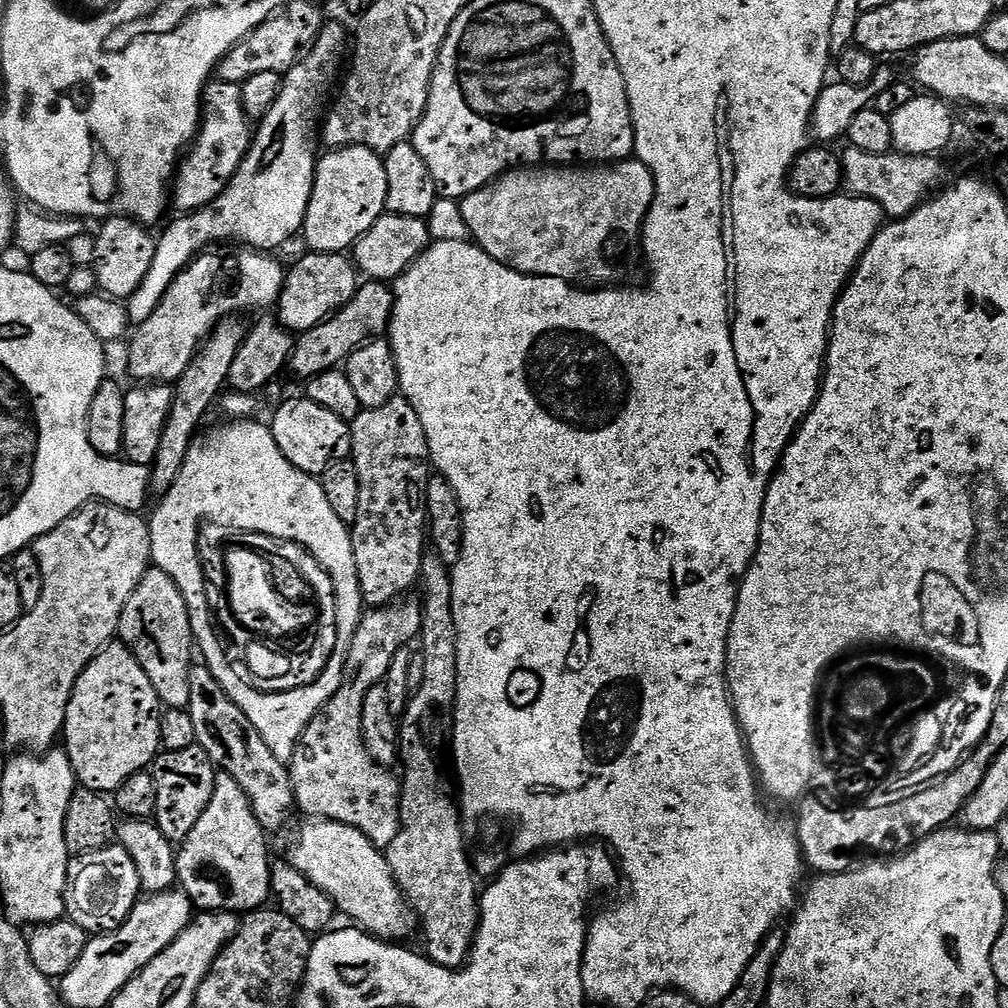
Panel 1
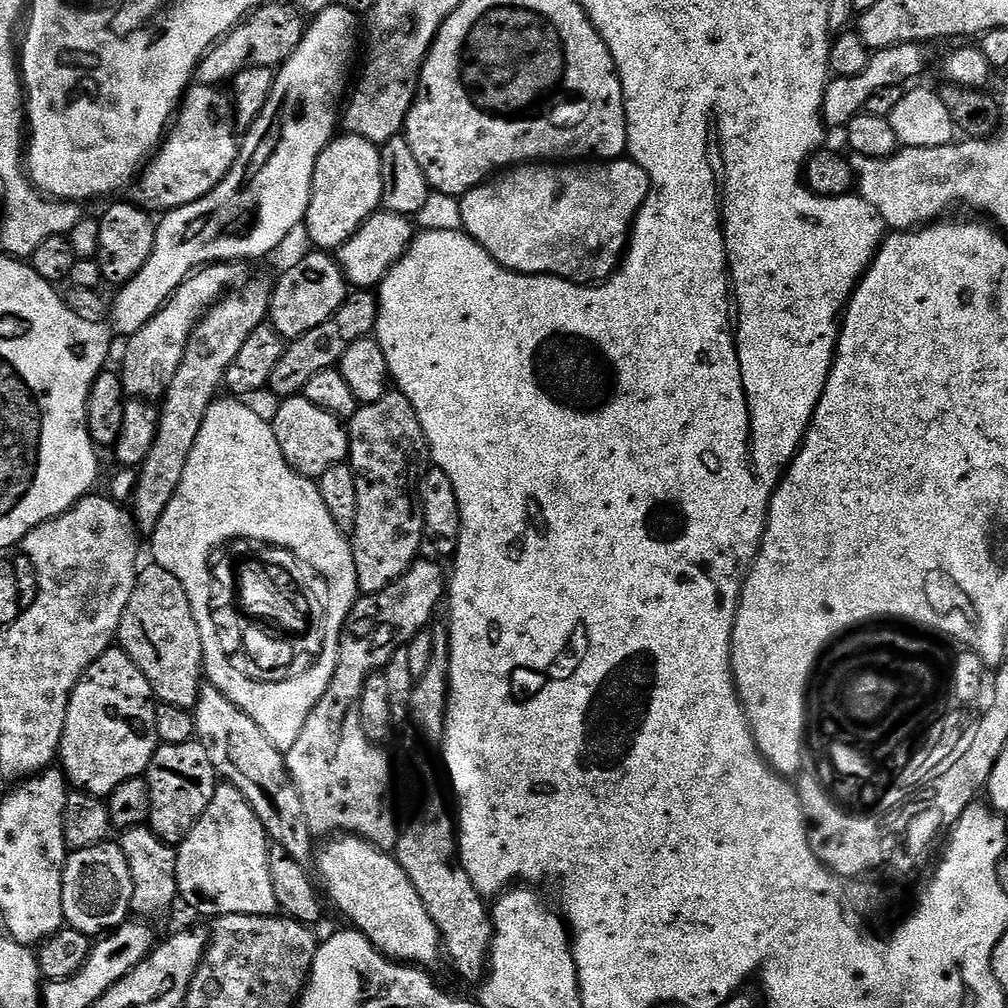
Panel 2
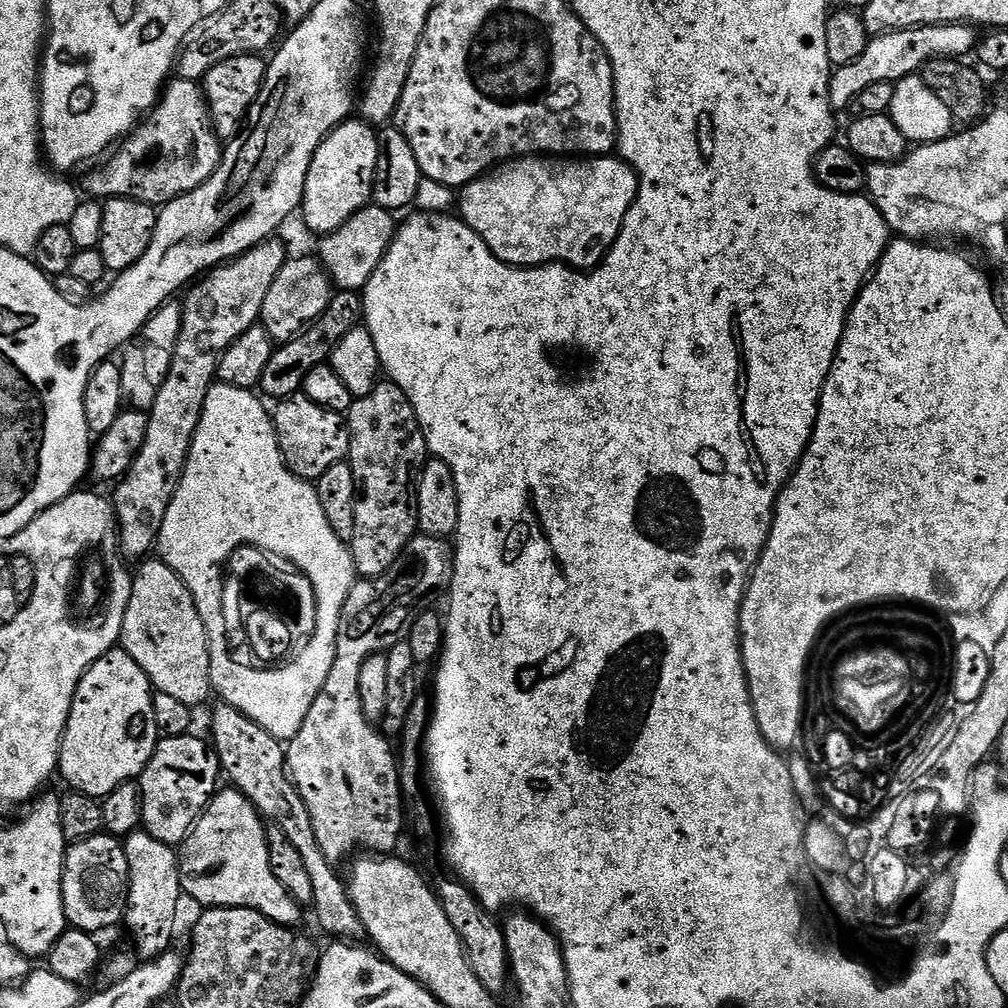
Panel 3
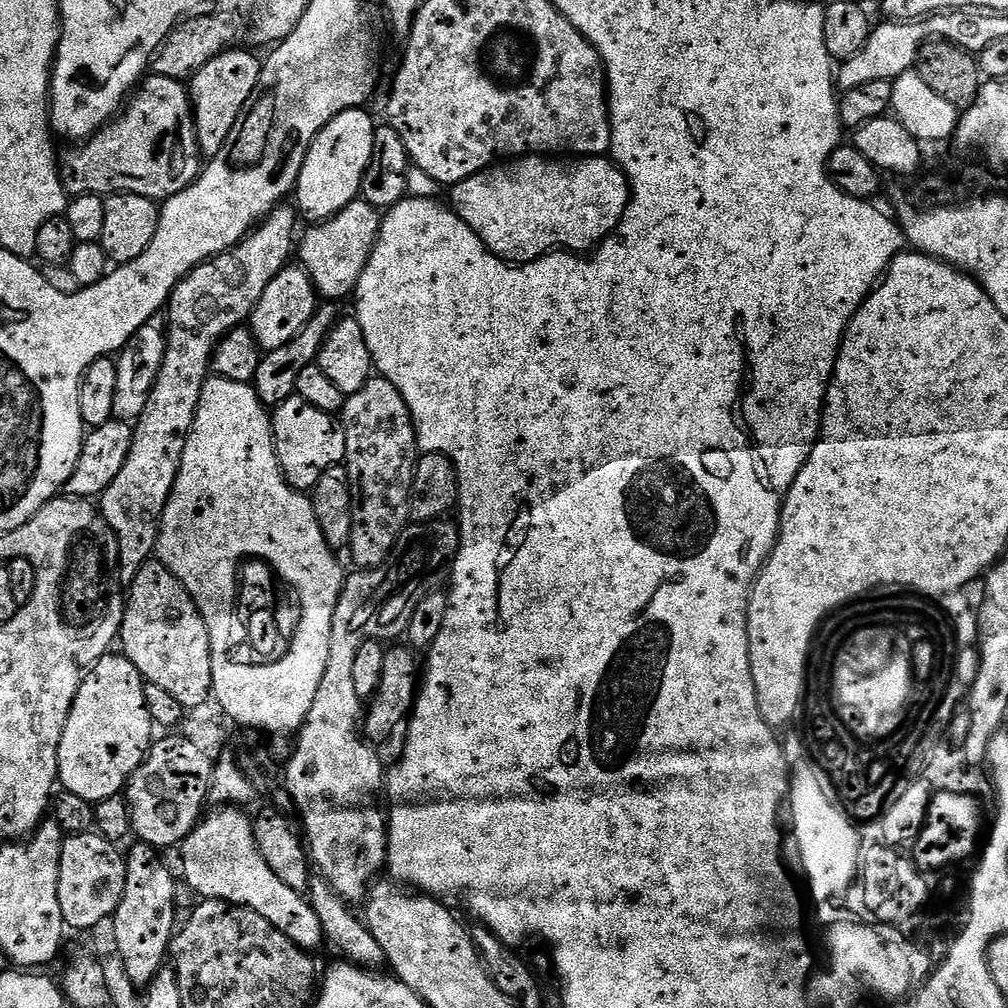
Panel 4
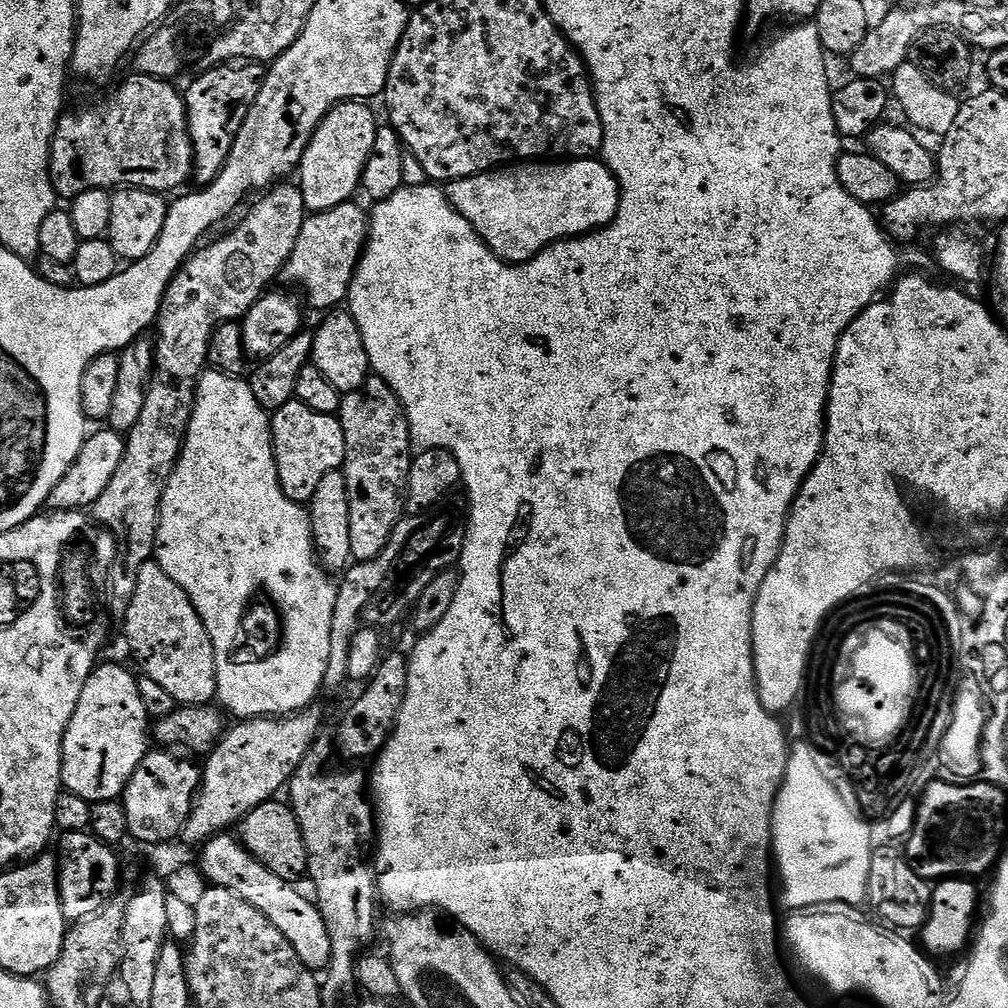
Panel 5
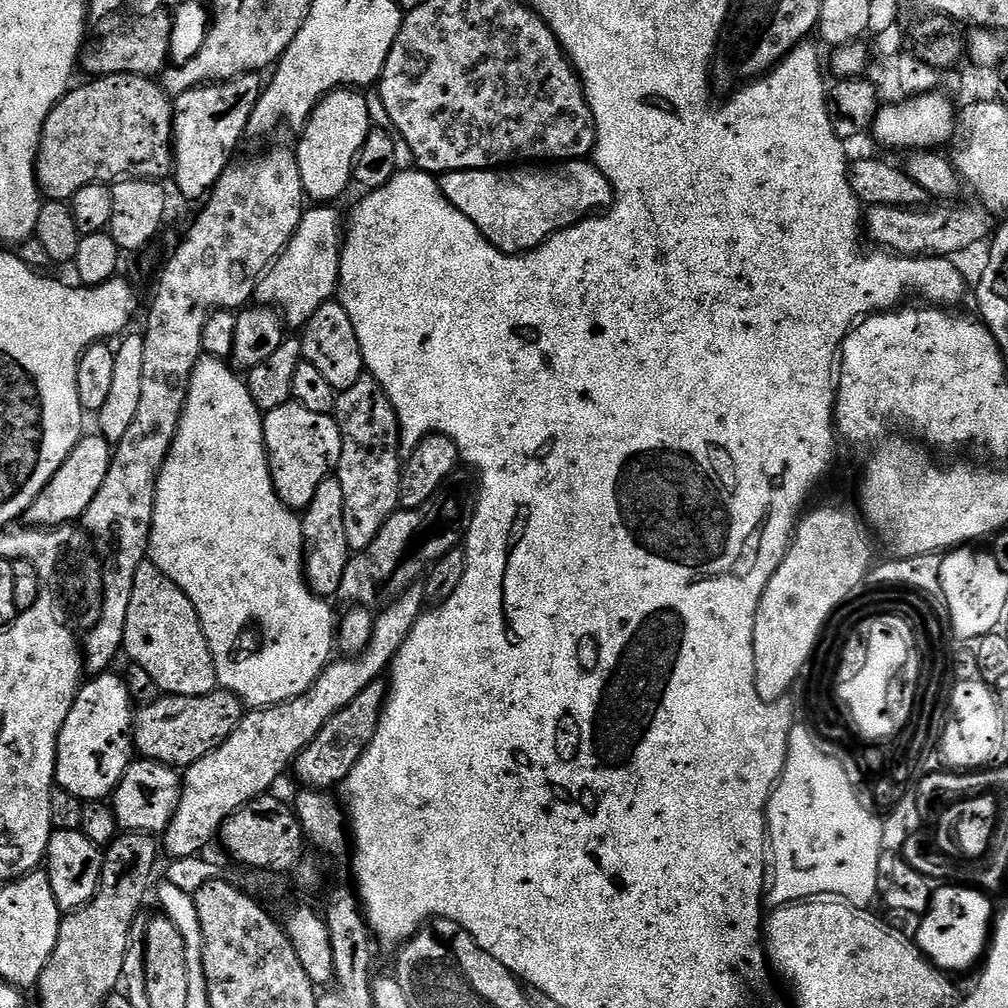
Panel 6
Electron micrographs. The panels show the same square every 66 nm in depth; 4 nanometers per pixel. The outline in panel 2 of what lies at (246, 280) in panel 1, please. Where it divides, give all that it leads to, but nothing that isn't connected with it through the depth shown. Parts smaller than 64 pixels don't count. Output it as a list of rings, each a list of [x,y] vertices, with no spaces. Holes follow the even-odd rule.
[[[221,262],[193,272],[182,286],[178,286],[176,293],[163,304],[158,314],[154,314],[154,318],[150,318],[142,330],[128,337],[125,362],[118,368],[120,380],[124,383],[125,397],[139,398],[145,402],[156,402],[163,397],[182,362],[182,354],[186,350],[192,328],[201,315],[229,291],[232,272],[228,268],[231,267]]]

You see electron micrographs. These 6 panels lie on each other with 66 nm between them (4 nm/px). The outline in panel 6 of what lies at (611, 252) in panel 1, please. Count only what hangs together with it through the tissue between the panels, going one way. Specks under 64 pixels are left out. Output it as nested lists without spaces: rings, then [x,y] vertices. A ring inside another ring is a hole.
[[[565,160],[563,162],[548,162],[543,166],[504,166],[499,170],[494,168],[479,168],[478,170],[458,170],[445,172],[439,177],[442,194],[500,252],[523,254],[532,251],[543,240],[548,240],[556,232],[574,226],[589,214],[599,213],[611,205],[614,197],[612,184],[601,174],[595,163],[583,160]]]

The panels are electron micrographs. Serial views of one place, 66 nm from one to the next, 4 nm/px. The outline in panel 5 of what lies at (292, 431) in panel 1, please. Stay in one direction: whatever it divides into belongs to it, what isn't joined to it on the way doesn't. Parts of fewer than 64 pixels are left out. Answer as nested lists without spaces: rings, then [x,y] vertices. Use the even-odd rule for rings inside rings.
[[[293,398],[286,406],[271,413],[272,453],[276,459],[278,482],[286,494],[296,504],[307,506],[312,503],[314,490],[326,474],[341,471],[346,454],[346,438],[336,416],[318,414],[310,410],[301,400]]]

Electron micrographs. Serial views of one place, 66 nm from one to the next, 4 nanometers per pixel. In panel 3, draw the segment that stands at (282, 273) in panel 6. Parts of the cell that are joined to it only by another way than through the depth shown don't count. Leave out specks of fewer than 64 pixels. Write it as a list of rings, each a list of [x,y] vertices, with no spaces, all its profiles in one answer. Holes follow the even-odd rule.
[[[369,203],[368,207],[358,210],[354,218],[350,218],[338,230],[319,241],[318,259],[324,265],[337,289],[345,292],[359,293],[370,282],[370,274],[378,270],[390,242],[396,236],[397,217],[377,204]]]

